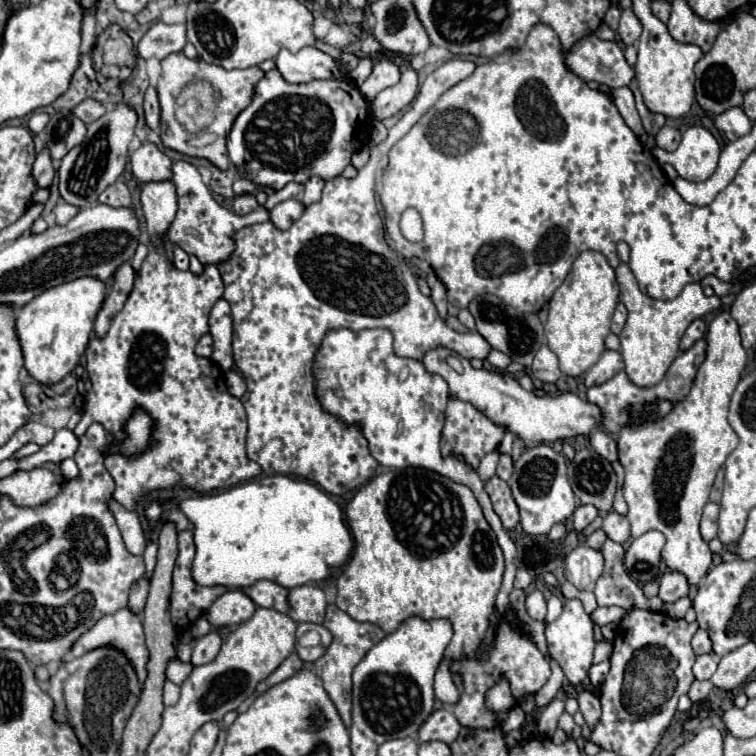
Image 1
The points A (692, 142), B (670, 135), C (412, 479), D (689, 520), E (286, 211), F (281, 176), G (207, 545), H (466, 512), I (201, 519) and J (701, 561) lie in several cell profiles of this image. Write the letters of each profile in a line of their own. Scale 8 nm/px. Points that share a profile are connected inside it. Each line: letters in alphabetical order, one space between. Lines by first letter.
A
B
C H
D J
E
F
G I

